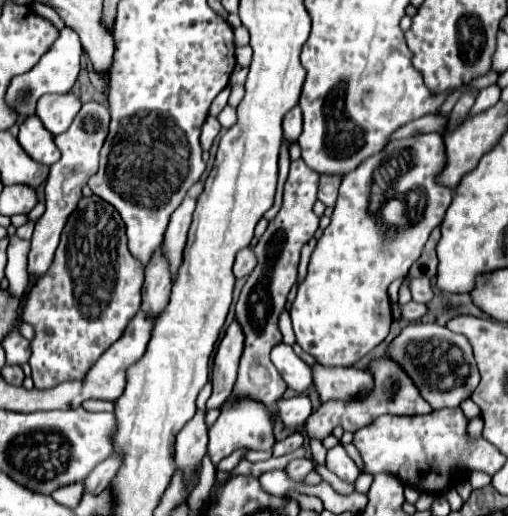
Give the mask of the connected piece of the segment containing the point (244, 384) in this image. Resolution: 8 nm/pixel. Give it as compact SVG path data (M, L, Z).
M302 158L292 162L290 174L284 186L282 208L276 214L276 218L268 224L268 230L264 232L264 236L254 246L254 252L258 256L258 266L248 276L248 282L244 284L238 304L236 304L236 318L246 334L246 342L244 342L244 352L240 358L234 396L258 398L268 408L274 408L288 388L282 376L274 370L270 362L270 350L278 342L282 342L282 334L278 330L278 316L284 310L288 292L296 282L300 250L318 230L320 218L312 210L316 202L316 190L318 190L318 172L310 170L302 162Z

